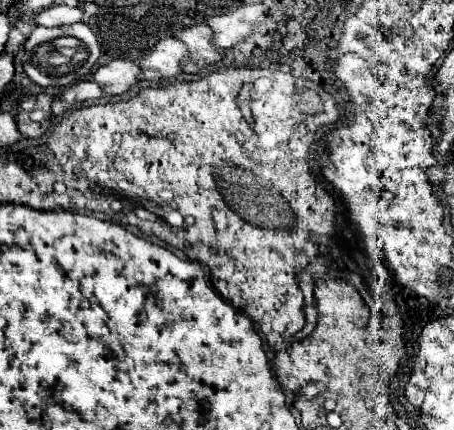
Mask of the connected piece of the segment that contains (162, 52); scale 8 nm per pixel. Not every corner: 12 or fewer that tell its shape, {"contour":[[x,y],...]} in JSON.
{"contour":[[158,41],[140,59],[140,79],[166,79],[182,73],[188,57],[182,41]]}

